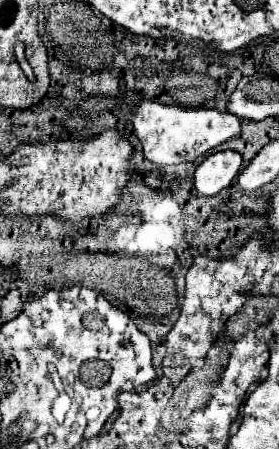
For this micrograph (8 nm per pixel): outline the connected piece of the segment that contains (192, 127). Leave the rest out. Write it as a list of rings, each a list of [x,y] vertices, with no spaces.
[[[150,99],[132,103],[132,109],[134,133],[142,143],[144,159],[154,165],[176,165],[192,161],[240,133],[240,119],[218,109],[184,109],[178,105],[162,105]]]

